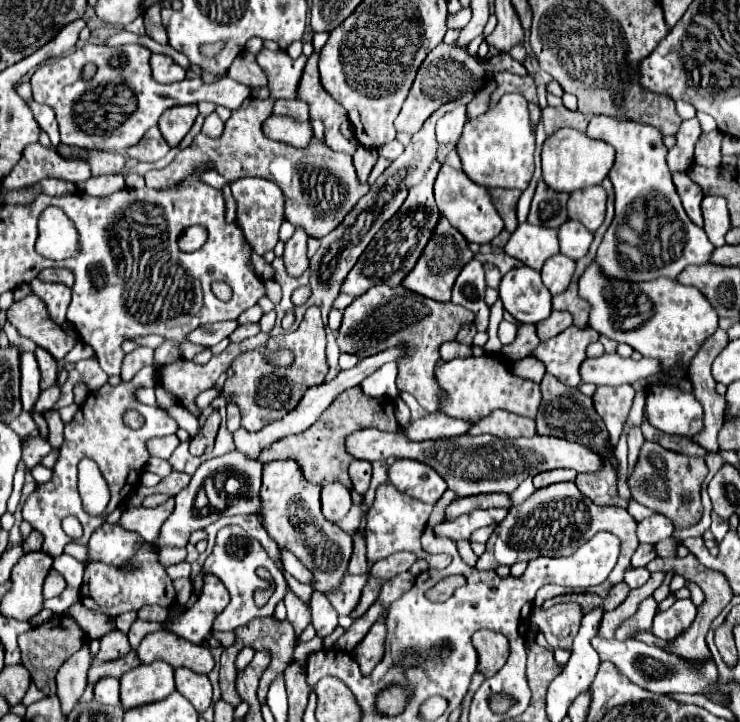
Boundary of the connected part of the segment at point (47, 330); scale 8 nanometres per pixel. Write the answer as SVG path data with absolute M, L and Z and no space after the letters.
M24 296L22 300L14 302L8 310L8 320L16 326L16 330L34 340L40 348L50 352L56 360L62 360L78 340L66 334L60 326L56 326L46 312L46 306L36 296Z

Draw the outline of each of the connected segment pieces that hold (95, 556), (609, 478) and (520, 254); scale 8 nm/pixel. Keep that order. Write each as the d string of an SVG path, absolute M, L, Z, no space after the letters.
M104 524L90 536L90 560L120 566L134 556L142 542L144 540L140 540L140 536L134 532L128 532L116 524Z
M604 460L604 468L600 472L596 472L596 474L579 473L574 482L580 488L580 492L584 496L588 496L594 504L628 508L628 500L622 500L618 496L616 474L608 460Z
M518 224L514 234L510 236L504 252L526 266L540 270L542 264L552 256L558 254L558 232L554 228L534 226L534 224Z

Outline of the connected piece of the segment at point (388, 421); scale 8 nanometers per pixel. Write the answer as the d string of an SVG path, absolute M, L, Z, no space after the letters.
M356 386L356 388L344 390L308 430L272 442L272 446L268 446L260 452L258 460L266 464L266 462L272 462L272 460L284 460L284 458L292 456L294 460L300 462L302 472L308 480L312 480L320 486L338 480L346 488L352 490L352 482L350 476L348 476L348 464L352 462L352 456L348 456L344 440L346 440L348 434L352 434L356 430L362 430L362 428L378 428L378 430L384 430L384 432L396 432L400 426L394 418L394 402L392 400L370 398L370 396L362 394L362 390Z

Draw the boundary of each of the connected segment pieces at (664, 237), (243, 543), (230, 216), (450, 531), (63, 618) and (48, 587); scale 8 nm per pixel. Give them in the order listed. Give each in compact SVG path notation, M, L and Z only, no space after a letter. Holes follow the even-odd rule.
M592 116L586 134L608 142L616 150L616 162L608 174L614 186L616 216L608 226L596 256L596 264L602 272L622 280L654 280L660 276L674 280L686 266L710 262L714 246L706 232L698 228L682 208L672 184L672 174L666 166L668 148L662 144L660 130L638 122L616 122L610 116ZM624 266L650 272L632 274Z
M224 526L224 528L218 532L218 538L216 538L216 544L214 544L212 554L204 560L202 570L200 570L200 576L196 576L196 578L192 580L192 592L197 595L197 597L201 594L202 580L204 580L204 576L206 576L208 572L212 572L214 576L218 576L218 578L222 580L222 584L226 586L228 594L230 594L230 602L228 602L226 610L224 610L220 616L214 618L212 630L236 630L238 626L244 626L248 620L252 620L252 618L256 618L256 616L272 616L276 604L278 604L280 600L284 600L284 596L286 596L286 580L284 580L282 572L276 568L274 560L268 558L268 554L266 554L266 550L262 548L262 544L260 544L256 538L248 536L240 526ZM260 566L268 568L268 570L272 572L274 582L276 582L276 592L274 592L274 596L272 596L272 602L268 602L268 608L262 608L262 610L256 608L256 604L254 604L254 592L256 592L256 590L266 590L266 582L264 582L260 576L256 576L256 568L260 568Z
M229 184L223 187L222 192L226 198L226 220L232 224L232 222L236 222L236 200L232 198Z
M488 508L488 510L472 510L468 514L462 514L456 520L444 522L442 526L436 526L436 534L440 536L450 536L454 540L468 540L470 534L482 526L490 524L500 524L504 516L508 514L506 508Z
M66 614L60 616L52 616L48 622L24 632L18 636L18 644L22 650L22 664L28 668L32 682L46 694L46 696L54 696L56 694L56 672L58 668L74 654L78 652L86 642L86 634L82 632L82 628Z
M50 570L46 584L44 584L44 598L54 598L58 594L62 594L62 590L66 588L66 580L62 578L62 574L58 574L56 570Z

